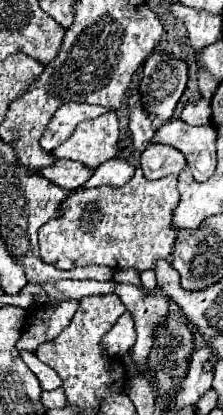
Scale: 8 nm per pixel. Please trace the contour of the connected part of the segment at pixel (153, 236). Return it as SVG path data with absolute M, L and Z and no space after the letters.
M136 168L134 178L122 188L96 186L72 190L62 202L62 214L46 222L38 232L42 260L60 270L84 264L102 264L112 270L152 270L174 248L172 216L180 200L176 182L178 176L148 180L142 168Z

